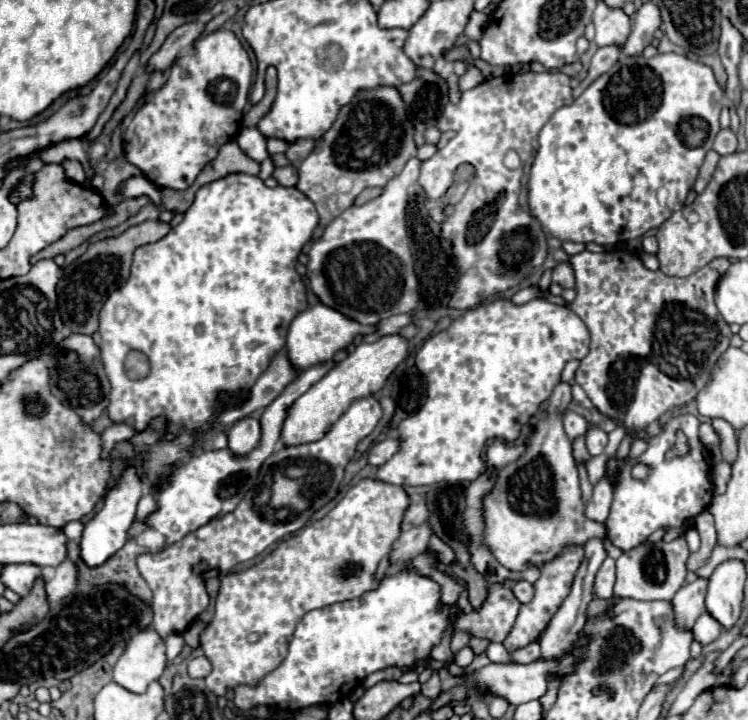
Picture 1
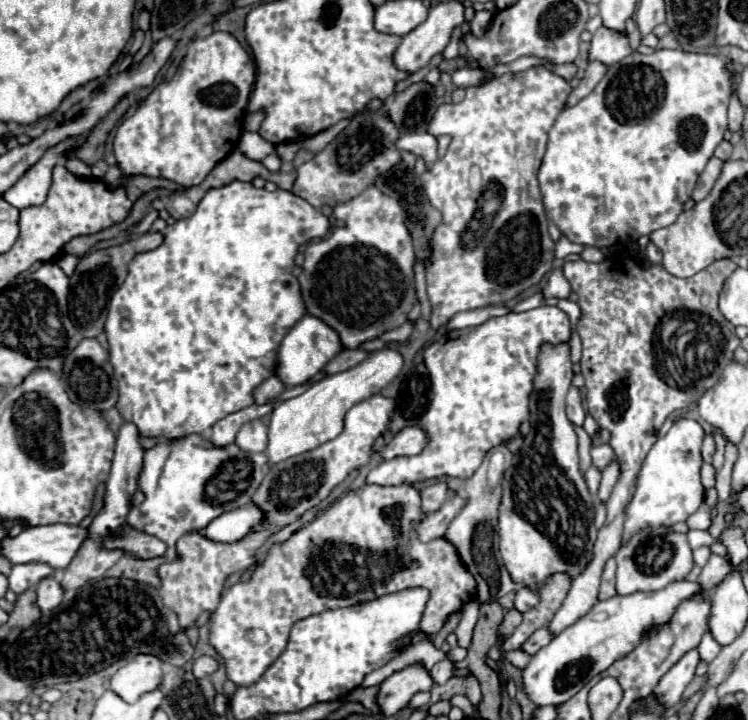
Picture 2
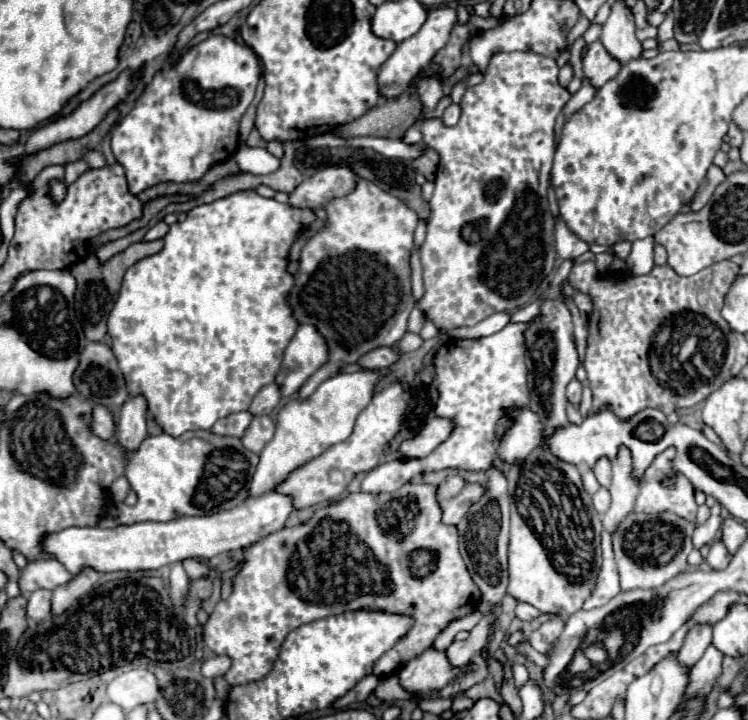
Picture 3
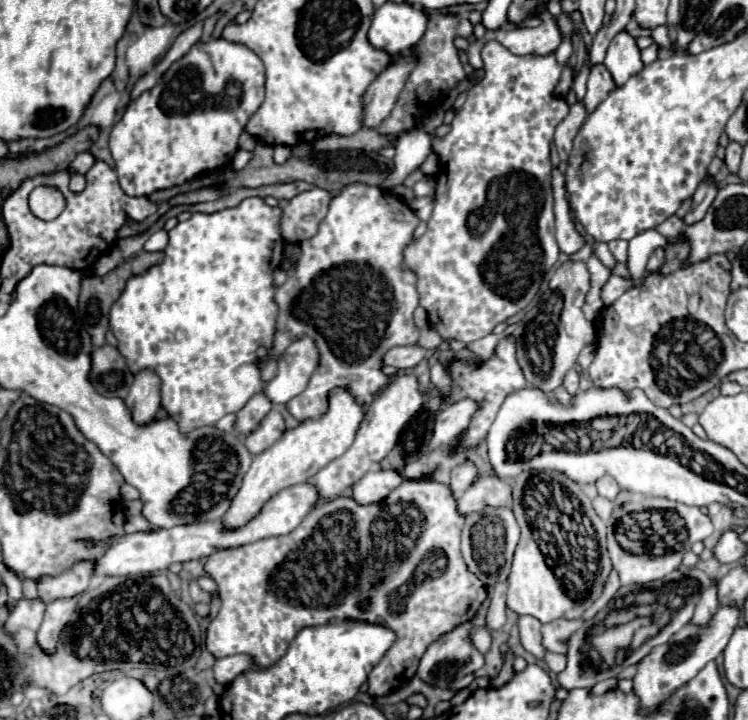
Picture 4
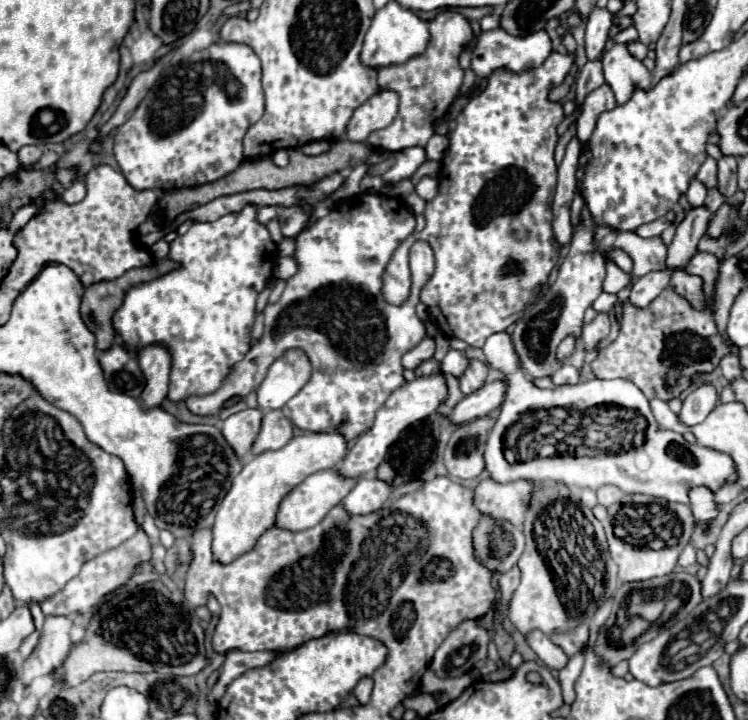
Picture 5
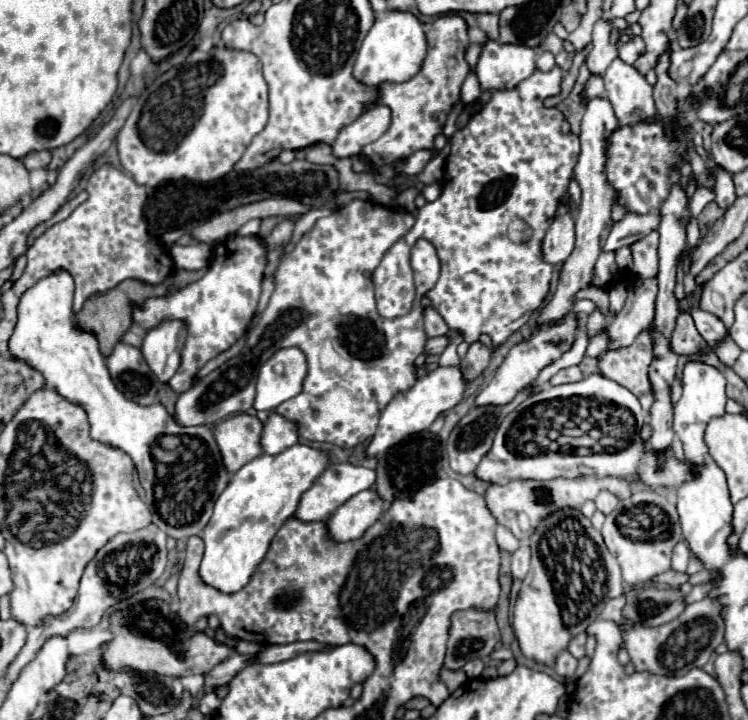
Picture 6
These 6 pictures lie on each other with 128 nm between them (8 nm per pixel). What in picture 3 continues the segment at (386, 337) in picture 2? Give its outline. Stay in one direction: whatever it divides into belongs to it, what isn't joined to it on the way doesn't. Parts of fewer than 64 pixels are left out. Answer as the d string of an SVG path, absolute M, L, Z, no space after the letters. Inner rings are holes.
M415 307L410 315L408 322L408 331L419 334L423 328L425 322L425 316L417 307Z

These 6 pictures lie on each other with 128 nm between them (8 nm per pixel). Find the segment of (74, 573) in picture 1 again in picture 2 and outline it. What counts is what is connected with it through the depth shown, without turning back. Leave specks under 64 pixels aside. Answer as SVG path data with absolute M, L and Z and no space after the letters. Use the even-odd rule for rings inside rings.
M48 576L36 586L36 594L38 594L40 610L52 610L62 602L64 590L60 588L60 582L54 576Z

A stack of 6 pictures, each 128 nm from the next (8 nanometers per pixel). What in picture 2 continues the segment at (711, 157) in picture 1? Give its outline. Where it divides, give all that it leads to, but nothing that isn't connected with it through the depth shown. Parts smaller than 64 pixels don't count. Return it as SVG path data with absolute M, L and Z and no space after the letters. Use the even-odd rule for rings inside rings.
M712 156L712 158L708 160L704 172L700 174L698 186L696 186L694 194L692 194L692 200L694 200L694 202L700 202L700 200L704 200L704 196L708 196L708 192L712 190L714 182L718 180L718 176L720 176L720 172L722 172L722 164L724 164L724 162L722 162L720 158L716 158L716 156Z

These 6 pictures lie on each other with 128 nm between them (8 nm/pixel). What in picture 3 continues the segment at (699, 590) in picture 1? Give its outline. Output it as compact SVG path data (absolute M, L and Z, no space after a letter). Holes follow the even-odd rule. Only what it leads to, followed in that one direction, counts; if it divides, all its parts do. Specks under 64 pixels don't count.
M718 540L718 542L714 542L710 546L710 552L706 556L706 562L708 562L708 566L712 570L724 570L730 564L730 560L732 560L732 556L728 554L726 546L722 544L722 540Z

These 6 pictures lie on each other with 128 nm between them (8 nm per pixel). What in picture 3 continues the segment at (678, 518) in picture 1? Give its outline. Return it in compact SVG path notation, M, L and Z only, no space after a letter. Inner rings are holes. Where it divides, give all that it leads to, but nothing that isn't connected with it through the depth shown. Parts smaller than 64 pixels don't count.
M666 448L662 454L658 454L654 458L654 462L646 468L644 476L642 476L642 482L640 482L640 494L636 498L636 508L634 512L644 512L644 514L656 514L656 512L672 512L672 514L678 514L680 518L684 520L694 520L696 518L696 502L694 502L694 496L692 496L692 482L682 476L682 474L674 474L672 470L672 458L674 458L676 450L674 448ZM674 476L674 482L670 486L666 486L664 482L668 478Z

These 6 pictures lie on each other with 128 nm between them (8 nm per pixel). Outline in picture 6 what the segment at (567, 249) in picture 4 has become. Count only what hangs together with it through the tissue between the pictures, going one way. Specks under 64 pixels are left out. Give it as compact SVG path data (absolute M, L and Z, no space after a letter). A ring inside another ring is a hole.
M590 76L588 82L586 82L586 88L582 90L582 98L584 100L592 100L596 96L604 94L604 82L600 76Z

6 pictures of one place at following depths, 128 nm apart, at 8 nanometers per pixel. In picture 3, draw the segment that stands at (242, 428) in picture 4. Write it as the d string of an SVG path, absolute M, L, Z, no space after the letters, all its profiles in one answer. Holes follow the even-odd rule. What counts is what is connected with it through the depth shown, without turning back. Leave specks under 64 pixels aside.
M268 384L268 386L264 386L264 388L254 396L254 400L252 400L252 404L250 404L248 410L250 410L254 416L270 414L270 412L280 404L280 398L282 398L282 394L280 394L278 384Z

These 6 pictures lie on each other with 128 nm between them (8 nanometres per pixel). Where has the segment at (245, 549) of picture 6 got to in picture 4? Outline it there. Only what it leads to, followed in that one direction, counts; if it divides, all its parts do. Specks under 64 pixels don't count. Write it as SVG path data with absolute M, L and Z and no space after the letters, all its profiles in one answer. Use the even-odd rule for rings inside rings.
M334 388L328 394L328 410L318 418L302 420L296 428L290 428L282 434L278 442L274 442L268 450L254 456L250 470L244 476L242 488L230 504L230 510L222 518L226 528L240 528L248 520L252 520L260 508L280 490L290 488L298 482L306 482L312 474L316 474L324 464L342 456L350 444L354 442L354 434L364 418L362 404L346 388Z

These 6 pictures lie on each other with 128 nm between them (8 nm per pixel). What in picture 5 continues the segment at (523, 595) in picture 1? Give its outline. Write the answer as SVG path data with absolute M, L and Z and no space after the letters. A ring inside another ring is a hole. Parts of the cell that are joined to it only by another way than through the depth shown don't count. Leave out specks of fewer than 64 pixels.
M528 632L524 640L548 668L560 670L568 662L568 656L556 644L552 644L550 638L544 636L544 632Z

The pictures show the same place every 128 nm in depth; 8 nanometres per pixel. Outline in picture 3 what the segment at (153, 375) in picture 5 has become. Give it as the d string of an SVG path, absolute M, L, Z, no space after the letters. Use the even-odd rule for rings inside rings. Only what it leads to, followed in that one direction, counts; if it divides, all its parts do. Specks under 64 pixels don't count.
M136 396L124 402L122 406L122 414L118 420L118 428L116 428L116 438L122 446L124 452L132 452L136 450L146 438L146 400Z

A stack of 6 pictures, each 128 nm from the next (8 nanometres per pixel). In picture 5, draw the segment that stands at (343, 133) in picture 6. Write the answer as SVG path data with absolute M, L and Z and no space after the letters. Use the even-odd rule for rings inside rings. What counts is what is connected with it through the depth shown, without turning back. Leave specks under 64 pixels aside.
M380 88L376 96L370 96L356 108L346 130L346 138L352 142L364 142L370 132L386 128L398 112L398 96L388 88Z

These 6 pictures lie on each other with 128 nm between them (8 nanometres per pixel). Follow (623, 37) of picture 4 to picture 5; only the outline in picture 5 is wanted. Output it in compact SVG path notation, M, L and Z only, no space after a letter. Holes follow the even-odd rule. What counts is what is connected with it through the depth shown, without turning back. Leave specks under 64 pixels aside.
M612 44L602 58L604 78L610 84L616 102L624 104L636 86L648 90L652 86L652 74L648 68L628 52L626 44Z

